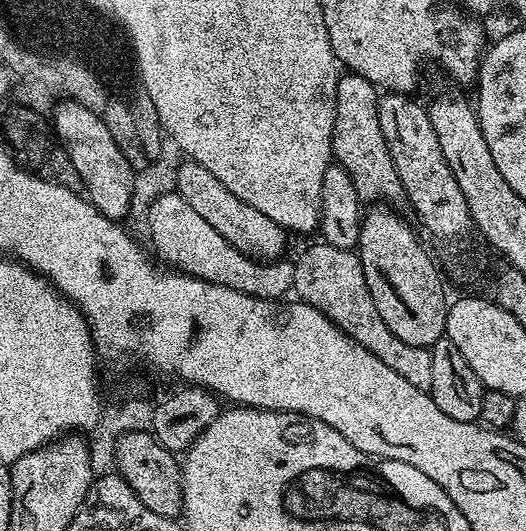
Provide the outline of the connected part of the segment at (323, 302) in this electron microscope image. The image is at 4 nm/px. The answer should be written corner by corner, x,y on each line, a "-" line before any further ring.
319,244
312,246
300,259
295,259
292,290
299,301
318,308
342,332
346,332
358,344
370,351
388,368
394,368
402,380
410,380
414,388
428,392
434,384
434,360
427,346
411,346
400,340
386,328
386,320
378,316
370,288
366,288
366,276
362,272
359,253
337,246

